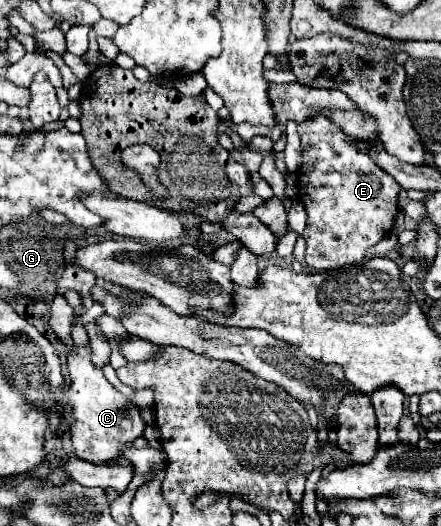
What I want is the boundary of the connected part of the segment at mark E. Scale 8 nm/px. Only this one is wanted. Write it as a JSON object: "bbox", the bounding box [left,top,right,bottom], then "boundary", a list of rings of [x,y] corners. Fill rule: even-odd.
{"bbox":[297,114,401,272],"boundary":[[[317,114],[301,122],[297,130],[303,148],[299,200],[307,210],[307,226],[301,234],[307,244],[305,262],[317,272],[359,264],[367,250],[393,230],[401,186],[369,154],[355,150],[355,138],[347,136],[331,118]]]}

